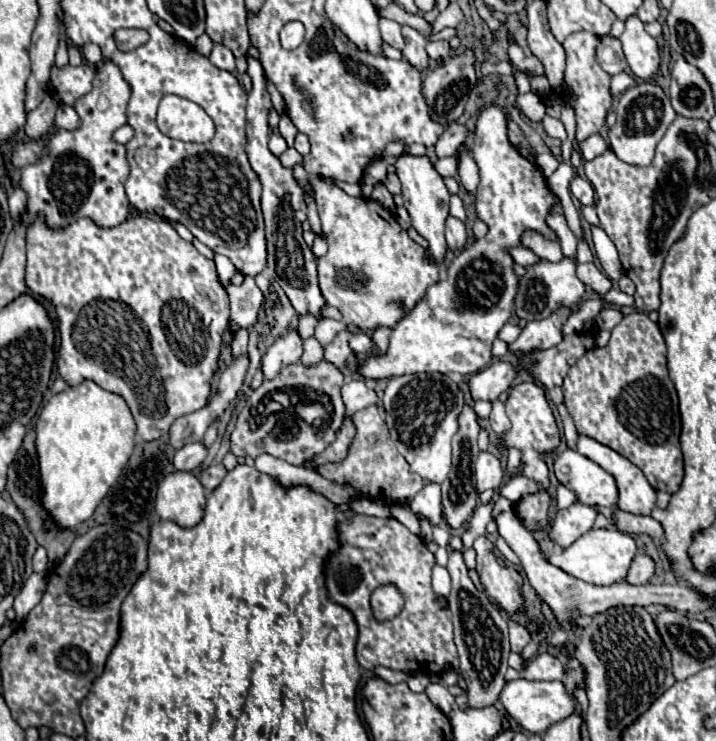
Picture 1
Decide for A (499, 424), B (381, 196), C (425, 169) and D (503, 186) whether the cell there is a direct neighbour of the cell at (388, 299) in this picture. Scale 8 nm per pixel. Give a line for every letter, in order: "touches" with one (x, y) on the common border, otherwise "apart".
A: apart
B: touches (382, 205)
C: touches (433, 259)
D: touches (417, 302)

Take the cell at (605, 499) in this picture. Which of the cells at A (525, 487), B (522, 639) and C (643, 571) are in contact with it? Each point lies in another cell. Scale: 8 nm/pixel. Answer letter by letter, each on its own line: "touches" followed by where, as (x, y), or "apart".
A: apart
B: apart
C: apart

